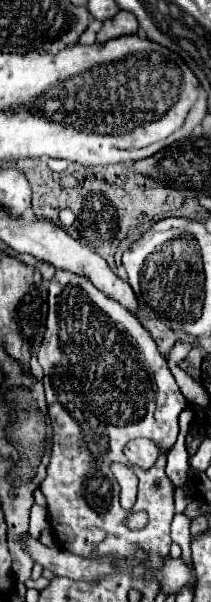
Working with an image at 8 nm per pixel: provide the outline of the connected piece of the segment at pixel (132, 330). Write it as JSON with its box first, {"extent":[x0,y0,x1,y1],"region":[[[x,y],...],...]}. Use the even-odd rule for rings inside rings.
{"extent":[38,270,186,570],"region":[[[56,270],[48,286],[48,306],[46,332],[38,350],[38,360],[44,368],[46,402],[54,430],[52,460],[48,464],[48,474],[40,486],[48,500],[50,526],[60,546],[72,554],[86,558],[112,556],[116,560],[120,558],[118,562],[130,562],[134,550],[144,548],[150,552],[150,562],[146,566],[150,566],[152,570],[160,568],[172,544],[170,522],[174,516],[174,486],[164,472],[166,462],[164,458],[160,458],[160,462],[148,470],[130,466],[140,480],[138,500],[132,510],[124,510],[120,506],[120,486],[110,472],[110,462],[128,464],[122,450],[134,438],[150,438],[162,448],[172,448],[178,436],[178,416],[186,408],[186,398],[182,396],[168,368],[168,360],[158,352],[158,346],[152,340],[150,332],[130,310],[122,308],[122,304],[114,302],[112,298],[102,294],[102,290],[94,288],[88,278],[70,274],[68,270]],[[132,512],[148,514],[148,524],[142,530],[130,530],[126,526],[126,518]]]}

